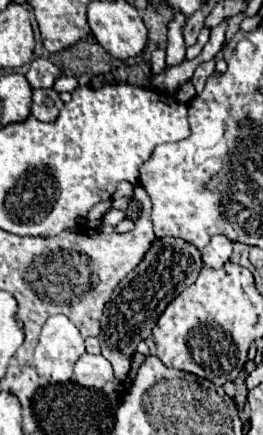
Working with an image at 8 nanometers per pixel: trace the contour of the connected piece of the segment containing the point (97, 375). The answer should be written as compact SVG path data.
M82 354L74 364L73 381L84 388L102 390L112 380L114 380L112 366L104 356Z

